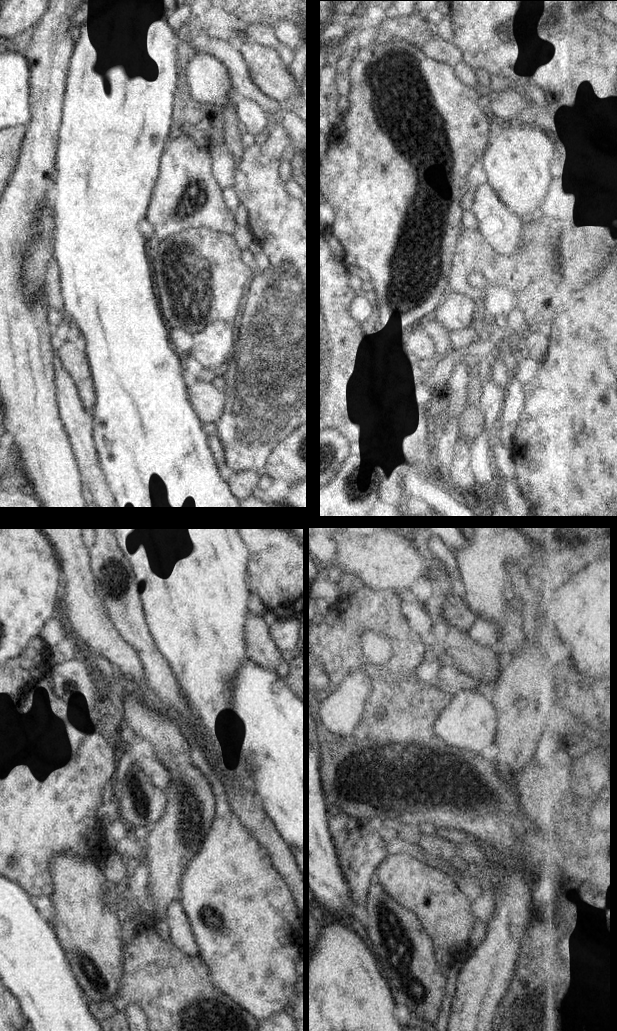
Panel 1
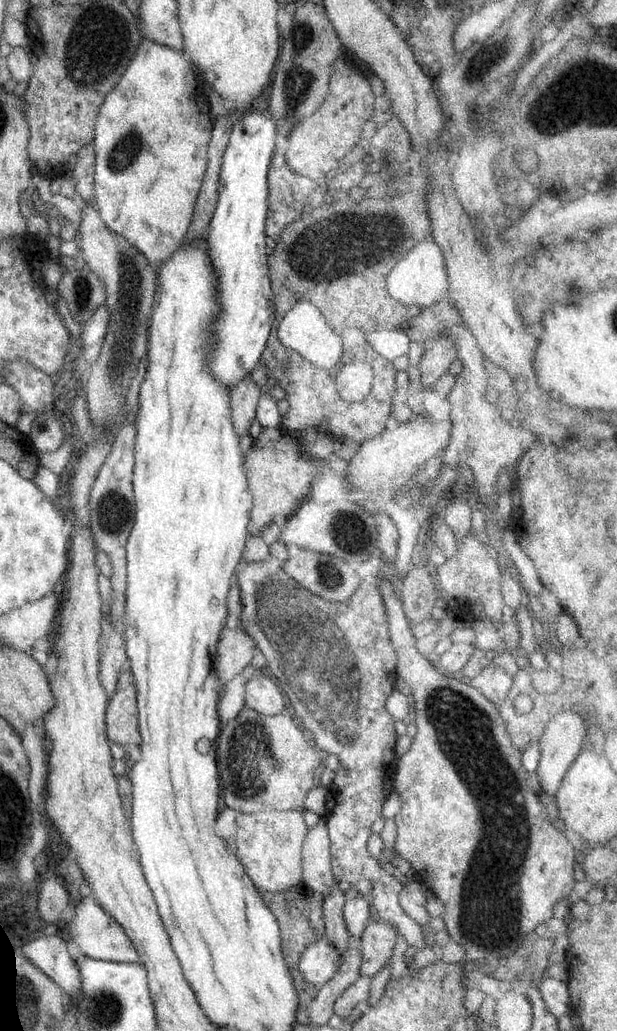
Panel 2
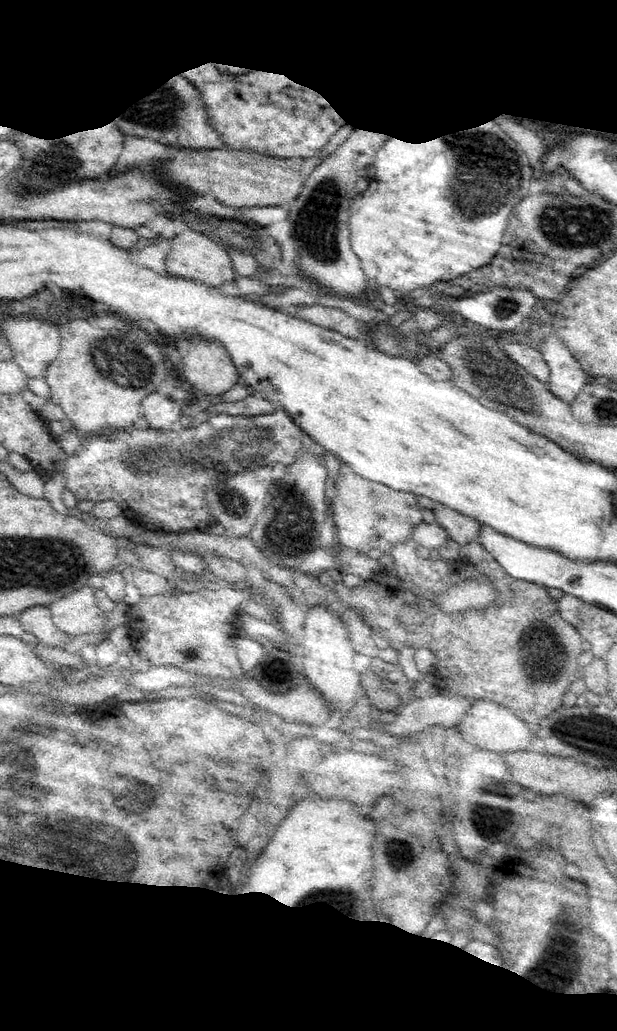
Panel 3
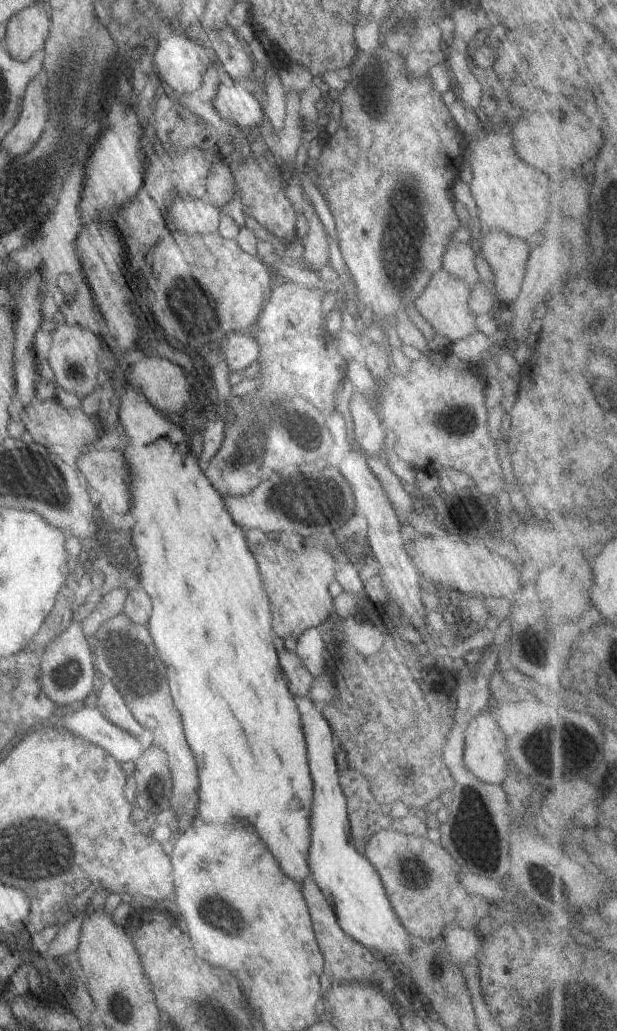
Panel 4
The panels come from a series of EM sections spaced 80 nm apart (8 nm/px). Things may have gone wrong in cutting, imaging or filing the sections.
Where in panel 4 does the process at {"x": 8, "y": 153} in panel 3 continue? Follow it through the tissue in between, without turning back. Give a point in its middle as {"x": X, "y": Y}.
{"x": 33, "y": 114}

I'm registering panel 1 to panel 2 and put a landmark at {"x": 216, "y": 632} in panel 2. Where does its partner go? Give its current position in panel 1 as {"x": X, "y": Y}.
{"x": 185, "y": 418}

